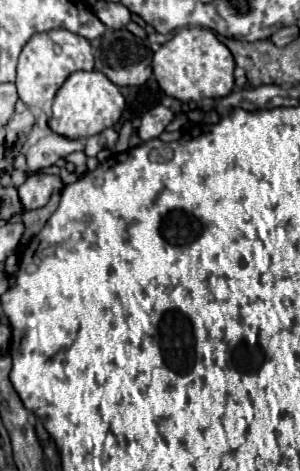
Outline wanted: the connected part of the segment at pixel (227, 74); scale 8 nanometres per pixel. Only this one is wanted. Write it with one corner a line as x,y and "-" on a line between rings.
180,29
166,41
152,59
152,69
160,89
184,103
198,103
202,97
226,97
234,87
234,57
210,29

